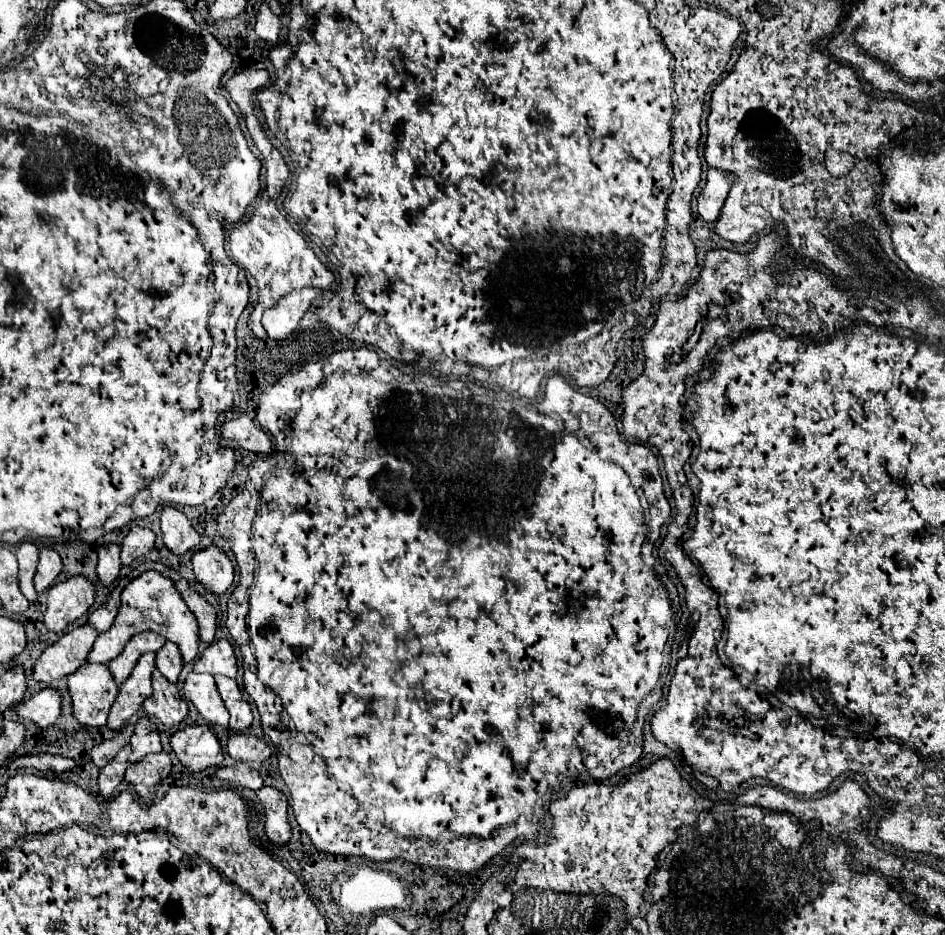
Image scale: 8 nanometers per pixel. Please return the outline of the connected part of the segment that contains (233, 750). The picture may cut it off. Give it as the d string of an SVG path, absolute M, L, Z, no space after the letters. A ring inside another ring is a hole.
M231 734L227 742L227 752L239 762L263 762L271 756L271 750L263 738L253 734Z

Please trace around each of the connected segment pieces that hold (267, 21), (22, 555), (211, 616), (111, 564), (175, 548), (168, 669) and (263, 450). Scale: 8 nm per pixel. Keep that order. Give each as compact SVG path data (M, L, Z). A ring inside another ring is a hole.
M263 2L257 14L257 24L255 24L255 32L259 34L261 40L269 42L269 44L277 44L279 40L279 32L281 32L281 18L277 14L271 12L269 4Z
M23 542L17 548L17 560L19 560L19 586L21 592L25 594L25 598L29 602L37 600L37 592L33 588L33 576L35 576L35 568L37 568L37 558L39 558L39 548L31 542Z
M175 578L175 586L181 592L187 606L191 608L191 612L199 620L199 636L201 636L201 640L209 644L213 640L213 636L215 636L215 630L217 630L217 612L215 612L215 608L185 578Z
M107 542L99 548L99 564L97 564L97 576L101 580L101 584L109 586L117 580L119 570L121 570L121 548L115 542Z
M173 506L163 508L161 530L163 542L173 554L185 554L187 550L199 546L199 532L191 526L191 520Z
M165 642L165 646L157 652L157 668L169 682L177 682L183 670L183 654L179 652L177 644Z
M241 414L225 422L221 427L221 433L227 440L233 440L237 446L241 446L253 454L267 456L273 452L271 438L246 414Z

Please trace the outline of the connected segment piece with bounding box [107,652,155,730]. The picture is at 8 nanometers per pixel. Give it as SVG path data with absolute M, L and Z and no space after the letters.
M147 652L139 658L137 666L121 684L121 692L117 696L115 706L109 712L107 726L113 730L119 730L127 720L135 716L135 712L141 708L141 704L151 696L151 672L155 670L155 654Z

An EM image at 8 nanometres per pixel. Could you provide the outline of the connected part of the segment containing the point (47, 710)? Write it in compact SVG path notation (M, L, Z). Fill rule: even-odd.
M43 688L37 694L33 694L31 698L23 700L17 706L17 714L23 720L29 718L37 726L47 728L59 718L61 702L63 702L63 694L57 688Z

